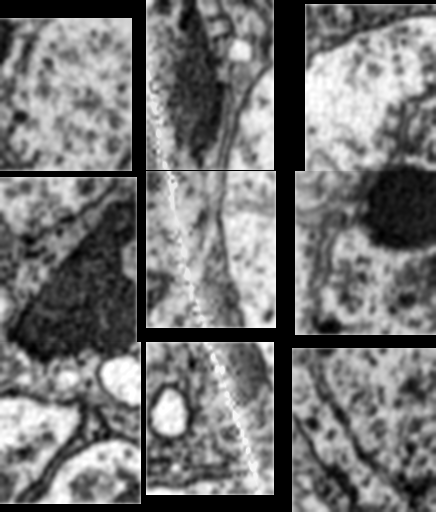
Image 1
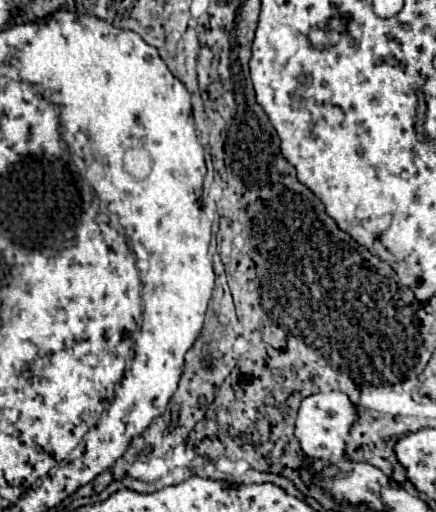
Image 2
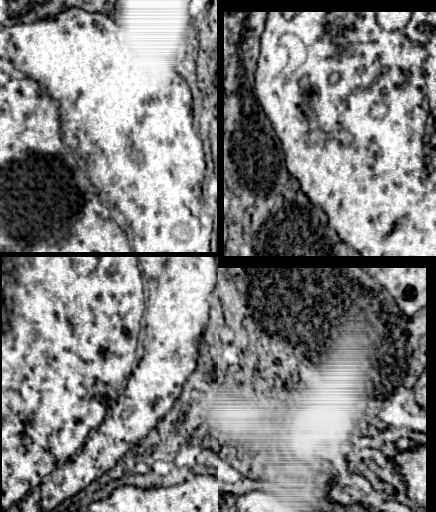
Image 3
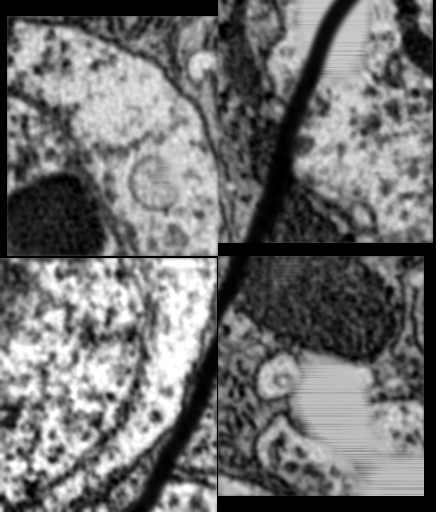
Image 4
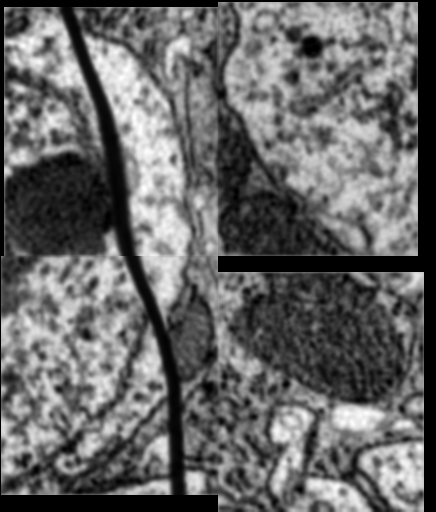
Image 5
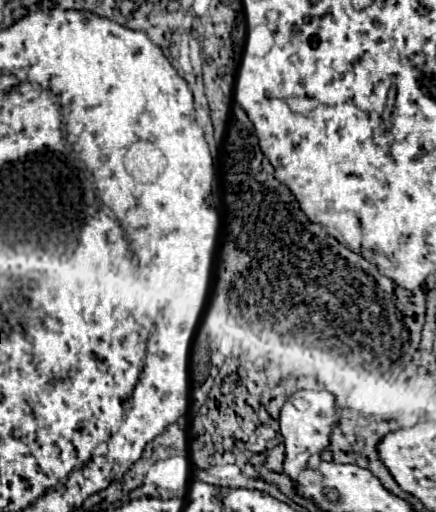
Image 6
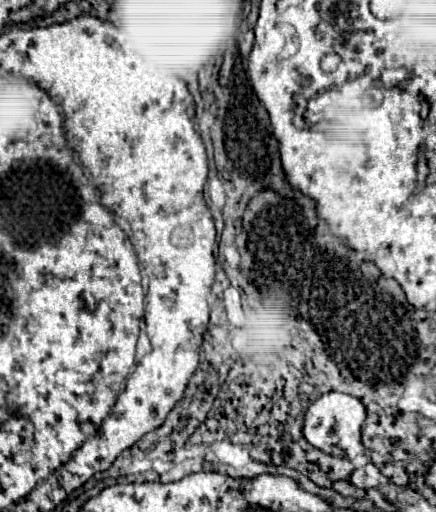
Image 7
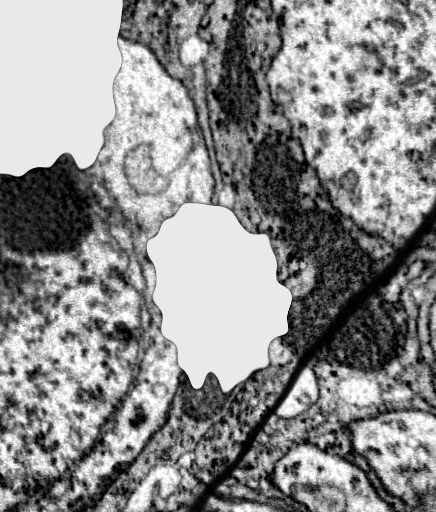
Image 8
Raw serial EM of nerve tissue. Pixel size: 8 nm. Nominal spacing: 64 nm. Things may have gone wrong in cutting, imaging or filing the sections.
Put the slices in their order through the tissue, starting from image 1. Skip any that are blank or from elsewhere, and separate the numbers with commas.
1, 8, 4, 5, 6, 2, 3, 7

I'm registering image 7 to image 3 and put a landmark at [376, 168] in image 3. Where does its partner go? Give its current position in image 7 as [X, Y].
[370, 157]

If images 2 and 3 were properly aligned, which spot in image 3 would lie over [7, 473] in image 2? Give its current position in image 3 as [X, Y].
[9, 473]

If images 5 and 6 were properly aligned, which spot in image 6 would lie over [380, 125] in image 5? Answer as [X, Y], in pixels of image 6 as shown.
[373, 120]

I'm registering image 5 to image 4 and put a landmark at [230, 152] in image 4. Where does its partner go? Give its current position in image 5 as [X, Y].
[201, 166]

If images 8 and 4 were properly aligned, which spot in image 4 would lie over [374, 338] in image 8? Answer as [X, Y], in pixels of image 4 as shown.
[365, 326]

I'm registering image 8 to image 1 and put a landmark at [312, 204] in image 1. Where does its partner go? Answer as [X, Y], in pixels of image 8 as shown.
[139, 210]

